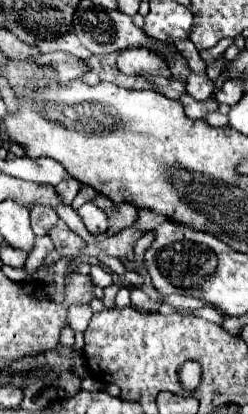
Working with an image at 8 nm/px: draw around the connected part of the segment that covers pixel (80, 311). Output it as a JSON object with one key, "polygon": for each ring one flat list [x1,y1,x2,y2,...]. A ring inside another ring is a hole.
{"polygon":[[88,305,68,307,68,325,70,325,76,333,78,333,78,331,80,331,80,333,86,331,90,317,92,317,92,311,90,311]]}

